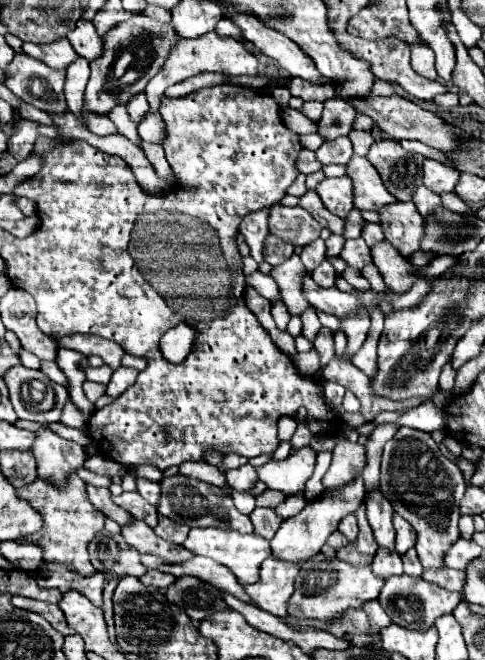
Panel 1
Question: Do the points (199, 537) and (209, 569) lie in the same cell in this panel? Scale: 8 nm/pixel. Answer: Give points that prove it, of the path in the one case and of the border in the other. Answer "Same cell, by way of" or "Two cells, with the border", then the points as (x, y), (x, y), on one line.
Two cells, with the border (193, 555), (205, 556), (216, 560), (222, 566), (226, 566), (236, 577), (236, 580), (244, 587)

